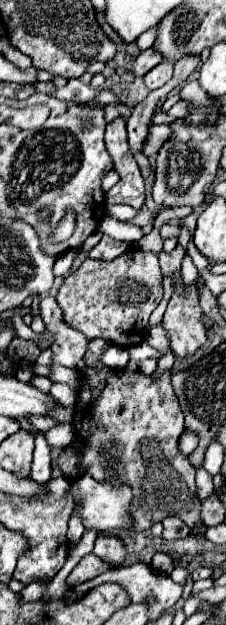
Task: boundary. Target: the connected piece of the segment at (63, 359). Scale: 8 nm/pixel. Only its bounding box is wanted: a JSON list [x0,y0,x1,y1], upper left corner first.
[41,296,89,368]

